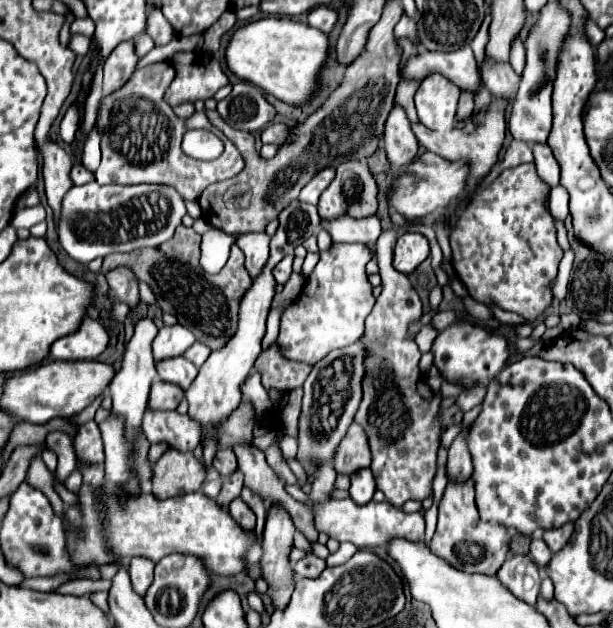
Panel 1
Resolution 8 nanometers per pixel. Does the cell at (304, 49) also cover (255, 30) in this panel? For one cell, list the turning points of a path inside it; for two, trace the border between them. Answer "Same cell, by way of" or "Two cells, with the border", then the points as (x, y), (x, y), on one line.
Same cell, by way of (299, 53)

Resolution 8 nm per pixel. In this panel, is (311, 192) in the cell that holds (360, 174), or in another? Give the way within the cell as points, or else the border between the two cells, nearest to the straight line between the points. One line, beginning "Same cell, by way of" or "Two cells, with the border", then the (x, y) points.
Two cells, with the border (317, 205), (319, 198), (322, 196), (322, 193), (330, 186), (330, 183), (332, 183), (332, 181), (335, 179), (335, 168)

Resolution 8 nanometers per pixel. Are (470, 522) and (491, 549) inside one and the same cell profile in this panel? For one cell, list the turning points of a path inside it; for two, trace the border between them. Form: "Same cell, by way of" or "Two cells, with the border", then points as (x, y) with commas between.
Same cell, by way of (478, 537)

